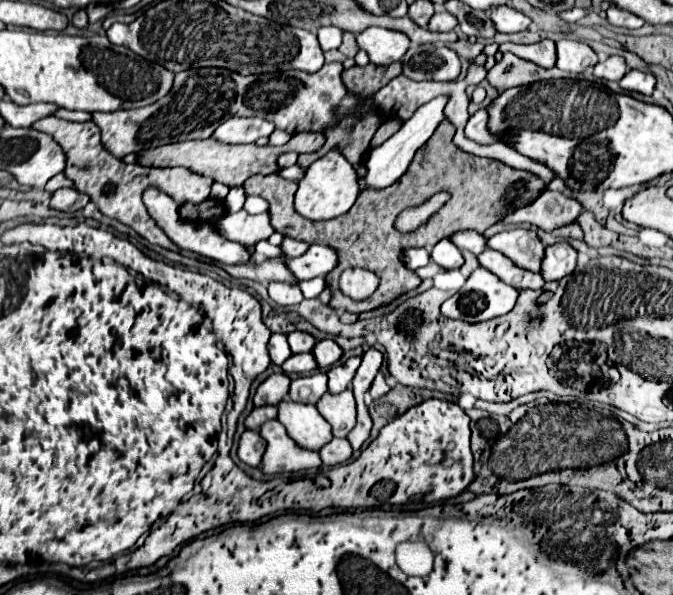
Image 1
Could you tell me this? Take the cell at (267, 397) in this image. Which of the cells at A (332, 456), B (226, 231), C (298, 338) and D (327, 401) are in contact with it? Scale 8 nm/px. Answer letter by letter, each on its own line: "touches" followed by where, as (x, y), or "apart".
A: apart
B: apart
C: apart
D: apart

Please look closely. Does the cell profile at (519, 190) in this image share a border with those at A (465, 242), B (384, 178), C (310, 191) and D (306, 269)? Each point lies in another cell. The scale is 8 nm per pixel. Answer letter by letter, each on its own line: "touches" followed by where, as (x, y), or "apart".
A: touches (465, 229)
B: touches (407, 167)
C: touches (319, 219)
D: touches (333, 248)

